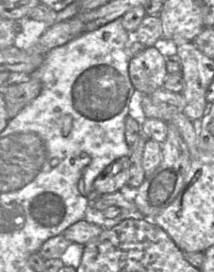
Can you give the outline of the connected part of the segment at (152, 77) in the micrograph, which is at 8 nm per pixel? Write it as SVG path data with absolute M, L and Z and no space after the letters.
M146 47L141 53L130 58L128 73L134 88L150 95L163 88L168 74L165 57L157 47Z

